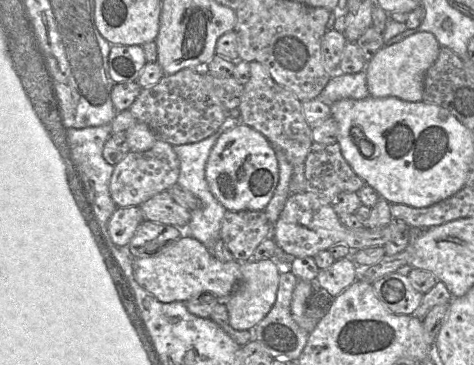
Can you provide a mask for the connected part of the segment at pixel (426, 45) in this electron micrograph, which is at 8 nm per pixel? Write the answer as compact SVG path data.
M418 31L394 44L384 45L367 62L364 69L369 96L397 97L408 102L422 101L424 77L426 71L438 57L440 47L436 37L425 31Z

